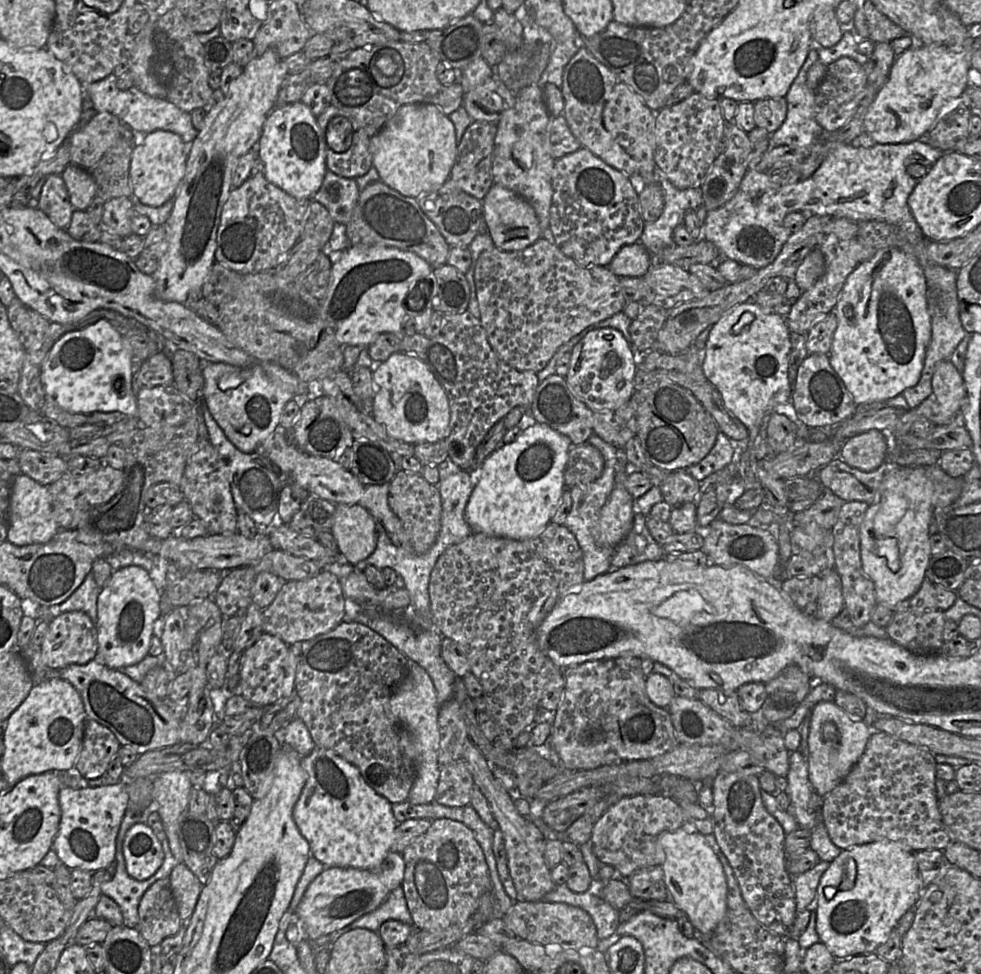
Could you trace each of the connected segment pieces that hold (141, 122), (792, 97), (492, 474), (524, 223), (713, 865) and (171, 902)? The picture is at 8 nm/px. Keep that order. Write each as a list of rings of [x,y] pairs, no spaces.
[[[111,73],[104,79],[83,84],[85,96],[88,96],[96,112],[109,112],[122,123],[128,125],[136,134],[144,135],[155,130],[165,130],[179,135],[184,143],[192,142],[198,131],[194,128],[189,112],[183,111],[166,98],[152,97],[143,93],[136,86],[127,90],[117,87],[117,77]]]
[[[811,49],[788,93],[787,116],[783,124],[772,133],[771,143],[791,147],[810,147],[824,129],[815,118],[815,90],[808,87],[807,73],[818,60],[818,52]]]
[[[537,422],[522,431],[512,443],[493,451],[480,467],[479,480],[473,488],[464,512],[464,518],[473,532],[516,541],[537,537],[551,523],[551,518],[566,489],[564,470],[572,446],[567,436]]]
[[[494,183],[482,200],[483,218],[495,247],[503,251],[521,251],[542,237],[542,229],[532,205],[517,193]]]
[[[686,824],[664,832],[659,842],[665,854],[664,880],[673,903],[687,916],[697,937],[709,937],[727,912],[727,879],[717,854],[702,833]]]
[[[169,877],[157,880],[145,891],[138,905],[138,915],[137,929],[150,947],[178,933],[181,919]]]

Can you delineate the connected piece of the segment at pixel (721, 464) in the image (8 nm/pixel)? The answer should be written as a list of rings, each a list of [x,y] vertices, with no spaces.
[[[719,431],[713,448],[698,463],[685,469],[693,478],[703,481],[712,473],[728,466],[734,457],[734,441]]]

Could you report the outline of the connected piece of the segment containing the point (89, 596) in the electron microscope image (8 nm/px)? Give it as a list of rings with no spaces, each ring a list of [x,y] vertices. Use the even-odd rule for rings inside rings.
[[[93,574],[86,575],[82,584],[59,605],[61,613],[71,611],[82,611],[86,613],[94,625],[97,623],[97,598],[100,593],[100,587],[97,586]]]

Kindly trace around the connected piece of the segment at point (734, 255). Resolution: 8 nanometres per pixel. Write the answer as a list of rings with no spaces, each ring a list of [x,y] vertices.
[[[925,139],[908,143],[873,144],[872,146],[841,144],[828,153],[825,160],[809,178],[800,179],[797,183],[788,185],[774,183],[766,171],[748,169],[736,194],[719,208],[707,211],[702,237],[717,247],[721,257],[749,265],[756,270],[772,263],[780,253],[792,233],[783,225],[783,220],[788,213],[796,211],[807,215],[844,217],[857,223],[871,220],[886,222],[898,226],[905,234],[914,234],[924,238],[908,205],[908,197],[918,180],[909,175],[907,168],[915,163],[931,168],[943,154],[943,151],[933,147]]]

